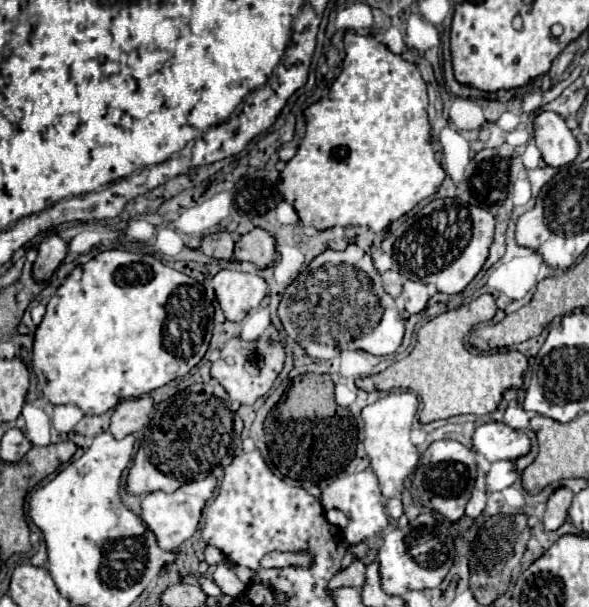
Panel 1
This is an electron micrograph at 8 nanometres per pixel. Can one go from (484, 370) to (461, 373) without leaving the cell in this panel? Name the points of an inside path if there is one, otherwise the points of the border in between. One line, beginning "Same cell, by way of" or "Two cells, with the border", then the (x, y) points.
Same cell, by way of (473, 373)

